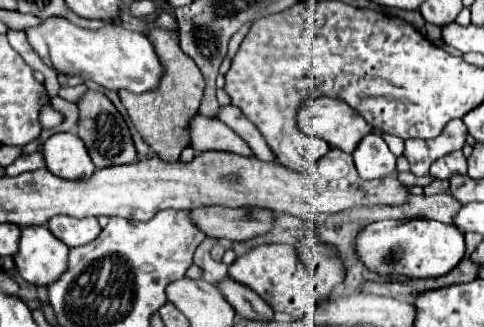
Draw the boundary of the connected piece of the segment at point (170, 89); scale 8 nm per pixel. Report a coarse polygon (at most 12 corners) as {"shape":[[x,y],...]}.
{"shape":[[149,28],[163,66],[157,88],[119,90],[153,154],[189,146],[203,80],[177,30]]}

